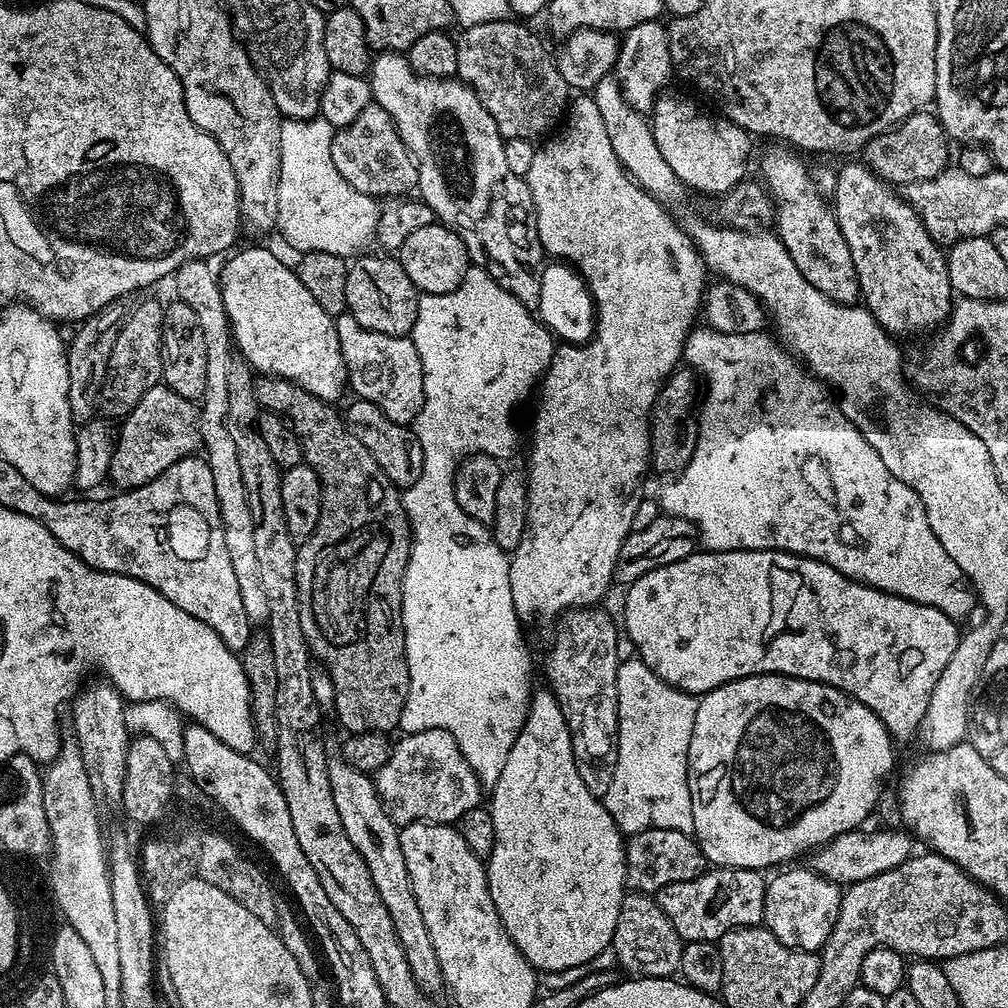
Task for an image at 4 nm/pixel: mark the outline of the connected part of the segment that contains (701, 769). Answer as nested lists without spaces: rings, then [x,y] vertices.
[[[765,674],[762,676],[747,676],[741,680],[732,680],[728,684],[723,684],[714,690],[704,693],[703,696],[699,697],[699,702],[698,714],[695,715],[694,720],[694,734],[690,738],[690,750],[688,751],[688,785],[692,795],[692,809],[694,810],[694,839],[700,845],[700,849],[704,851],[704,859],[709,865],[717,868],[755,868],[757,870],[765,870],[764,868],[770,867],[771,864],[780,864],[783,860],[790,859],[795,852],[806,851],[805,853],[807,853],[821,844],[828,843],[836,836],[841,836],[844,832],[859,829],[861,827],[860,823],[875,810],[876,803],[880,800],[880,787],[883,786],[884,779],[892,772],[892,744],[894,745],[894,740],[893,737],[888,735],[883,722],[861,700],[855,700],[848,693],[839,692],[837,688],[831,688],[828,684],[819,684],[816,680],[803,680],[797,676]]]

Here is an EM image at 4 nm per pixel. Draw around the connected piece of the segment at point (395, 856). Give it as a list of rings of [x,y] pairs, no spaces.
[[[337,758],[329,763],[328,777],[334,790],[334,806],[338,806],[338,818],[342,818],[346,838],[350,838],[350,842],[370,870],[370,878],[374,882],[382,906],[386,906],[386,914],[390,914],[390,922],[394,922],[394,930],[408,959],[416,985],[425,997],[436,996],[446,988],[443,968],[439,962],[438,950],[435,949],[430,936],[426,918],[418,908],[418,898],[412,889],[406,858],[402,856],[400,828],[385,810],[376,789],[375,779],[369,773],[359,772],[355,764]]]

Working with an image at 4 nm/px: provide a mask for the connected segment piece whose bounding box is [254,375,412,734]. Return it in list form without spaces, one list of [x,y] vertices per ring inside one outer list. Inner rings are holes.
[[[269,375],[267,378],[260,378],[255,381],[254,384],[256,390],[256,400],[259,402],[261,409],[270,411],[269,413],[275,414],[277,417],[286,419],[292,423],[292,428],[294,431],[295,439],[300,441],[300,451],[302,453],[303,463],[309,464],[311,468],[314,469],[317,474],[320,475],[320,493],[322,494],[322,506],[320,507],[320,517],[318,518],[318,526],[314,530],[314,534],[308,539],[308,543],[299,545],[297,554],[296,554],[296,590],[298,592],[298,602],[300,603],[300,617],[302,618],[302,630],[304,631],[304,637],[308,640],[308,647],[315,659],[319,661],[319,663],[324,667],[329,676],[332,678],[332,686],[334,688],[334,694],[336,695],[336,706],[334,709],[335,715],[340,715],[340,724],[345,728],[346,731],[352,732],[348,734],[367,734],[369,732],[377,732],[379,734],[388,734],[391,733],[391,728],[394,729],[399,725],[400,715],[402,714],[402,710],[404,709],[404,703],[406,702],[406,698],[408,697],[408,663],[406,662],[406,654],[404,653],[404,624],[400,621],[400,588],[404,582],[404,571],[408,569],[408,554],[412,547],[412,530],[410,527],[410,518],[404,512],[404,502],[401,496],[401,493],[398,491],[395,484],[390,483],[386,478],[386,474],[380,469],[378,466],[378,462],[374,462],[374,458],[370,454],[370,450],[366,450],[366,446],[362,446],[362,442],[357,436],[352,433],[352,429],[348,427],[347,423],[343,419],[340,420],[336,417],[336,412],[331,403],[325,402],[323,400],[319,400],[318,398],[314,398],[314,394],[310,394],[306,390],[302,390],[302,386],[298,386],[290,382],[289,380],[283,380],[280,376]]]

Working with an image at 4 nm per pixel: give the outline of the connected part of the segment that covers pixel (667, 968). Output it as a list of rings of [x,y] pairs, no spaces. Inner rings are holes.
[[[628,894],[618,914],[618,926],[614,930],[610,948],[616,953],[616,963],[633,977],[663,976],[672,978],[680,971],[685,941],[674,930],[670,918],[662,914],[659,904],[648,894]]]

